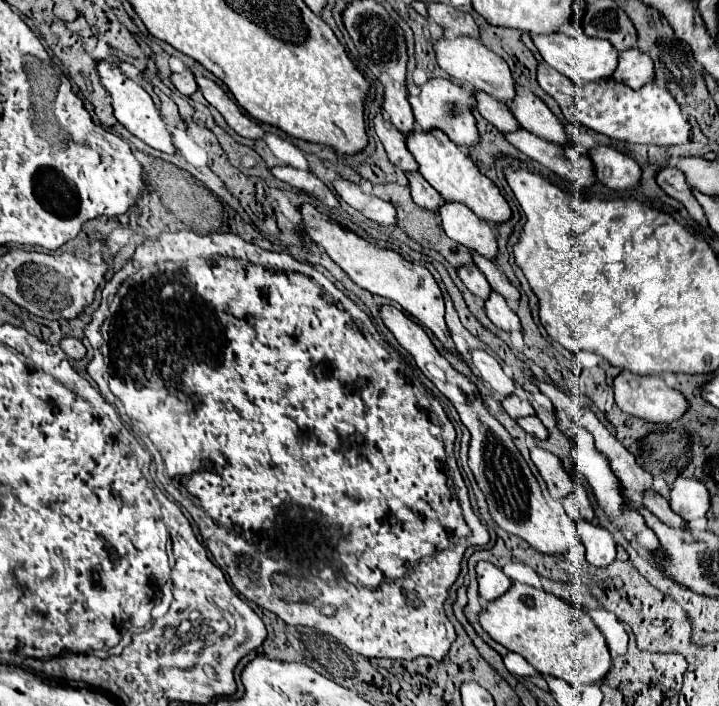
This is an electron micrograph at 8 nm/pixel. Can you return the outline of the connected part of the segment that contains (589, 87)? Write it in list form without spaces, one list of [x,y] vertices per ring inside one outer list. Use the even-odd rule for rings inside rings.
[[[539,62],[537,80],[539,86],[561,106],[565,118],[581,122],[583,126],[593,128],[595,132],[601,132],[613,140],[655,146],[685,144],[691,140],[691,124],[683,118],[679,104],[665,88],[659,88],[657,84],[643,86],[637,92],[625,84],[607,80],[575,84],[571,78],[565,78],[545,62]]]

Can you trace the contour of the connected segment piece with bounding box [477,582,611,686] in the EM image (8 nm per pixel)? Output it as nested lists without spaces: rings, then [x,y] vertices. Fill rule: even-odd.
[[[513,582],[511,588],[503,596],[499,596],[497,600],[487,602],[487,608],[483,608],[477,614],[477,620],[479,620],[481,628],[495,642],[505,646],[509,652],[521,654],[543,676],[561,678],[561,680],[573,682],[573,686],[581,686],[581,684],[595,684],[595,682],[603,680],[605,674],[609,672],[611,656],[609,656],[605,638],[597,630],[593,620],[583,610],[567,606],[561,598],[557,598],[557,596],[545,592],[545,590],[535,590],[535,588],[527,586],[527,584]]]

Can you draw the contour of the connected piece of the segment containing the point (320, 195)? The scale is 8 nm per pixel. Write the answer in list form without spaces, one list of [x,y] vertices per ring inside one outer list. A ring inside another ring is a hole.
[[[275,166],[275,168],[271,168],[271,174],[275,178],[279,178],[279,180],[287,182],[289,186],[299,188],[299,190],[311,194],[313,198],[321,200],[329,208],[337,208],[339,206],[337,196],[315,174],[311,174],[311,172],[297,170],[297,168],[291,168],[291,166]]]

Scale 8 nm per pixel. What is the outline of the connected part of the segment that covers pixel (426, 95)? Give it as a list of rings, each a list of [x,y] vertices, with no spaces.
[[[431,78],[421,86],[421,92],[417,96],[409,96],[409,104],[415,114],[415,122],[419,130],[443,130],[451,142],[455,142],[461,150],[469,150],[477,146],[479,132],[477,132],[477,120],[473,116],[475,106],[475,92],[465,90],[463,86],[457,86],[445,78]]]

